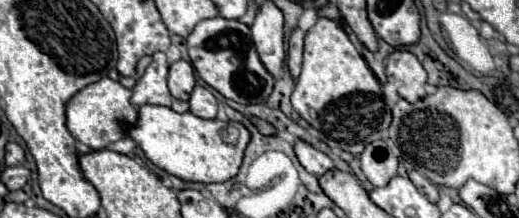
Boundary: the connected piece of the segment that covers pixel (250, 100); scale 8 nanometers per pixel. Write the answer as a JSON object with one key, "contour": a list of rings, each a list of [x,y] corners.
{"contour":[[[222,16],[202,20],[196,24],[186,42],[194,70],[208,86],[218,90],[222,96],[238,104],[260,104],[266,102],[272,94],[276,80],[260,62],[250,36],[250,28],[246,24],[238,20],[226,20]]]}

